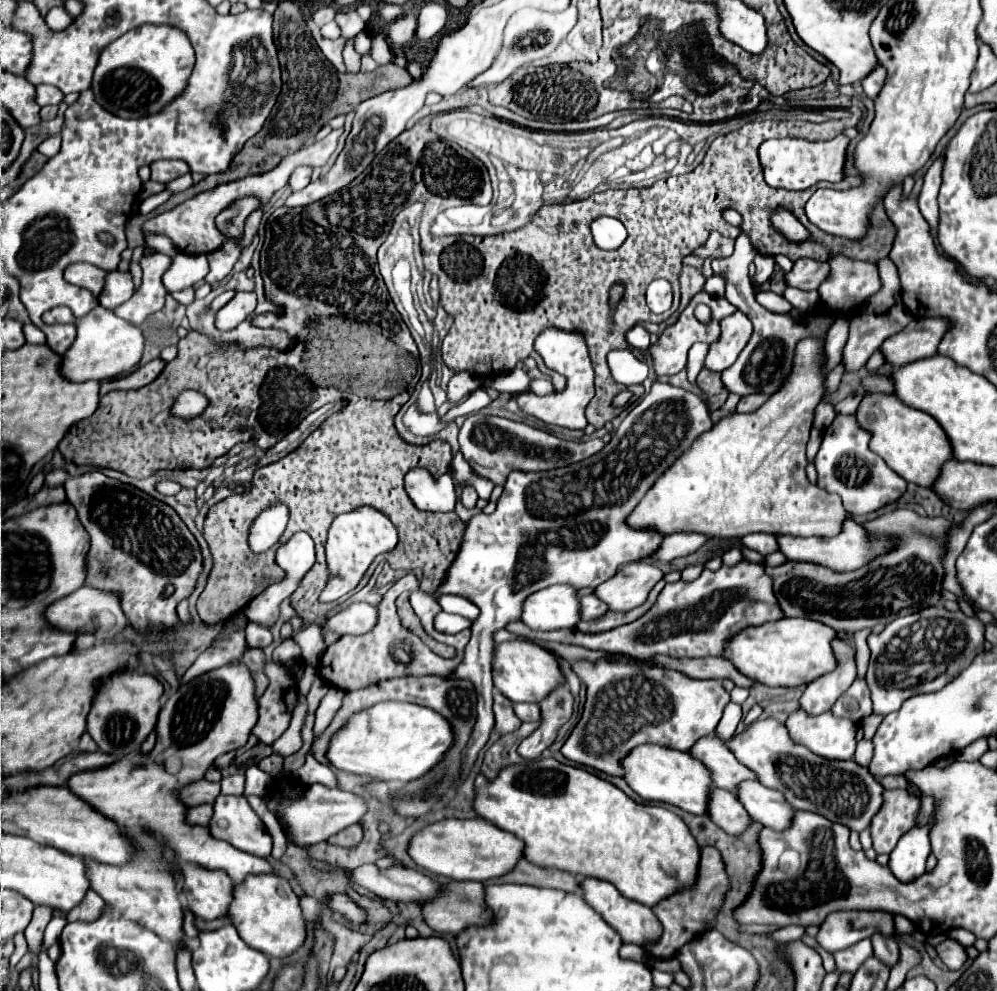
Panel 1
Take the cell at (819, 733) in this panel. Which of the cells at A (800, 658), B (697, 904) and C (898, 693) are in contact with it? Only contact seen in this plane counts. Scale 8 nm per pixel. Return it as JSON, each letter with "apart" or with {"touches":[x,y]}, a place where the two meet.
{"A":"apart","B":"apart","C":"apart"}

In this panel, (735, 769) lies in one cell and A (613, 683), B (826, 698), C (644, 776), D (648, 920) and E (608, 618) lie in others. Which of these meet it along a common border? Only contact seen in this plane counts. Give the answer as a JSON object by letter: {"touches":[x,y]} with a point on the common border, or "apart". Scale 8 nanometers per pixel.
{"A":{"touches":[699,740]},"B":"apart","C":{"touches":[702,765]},"D":"apart","E":"apart"}

